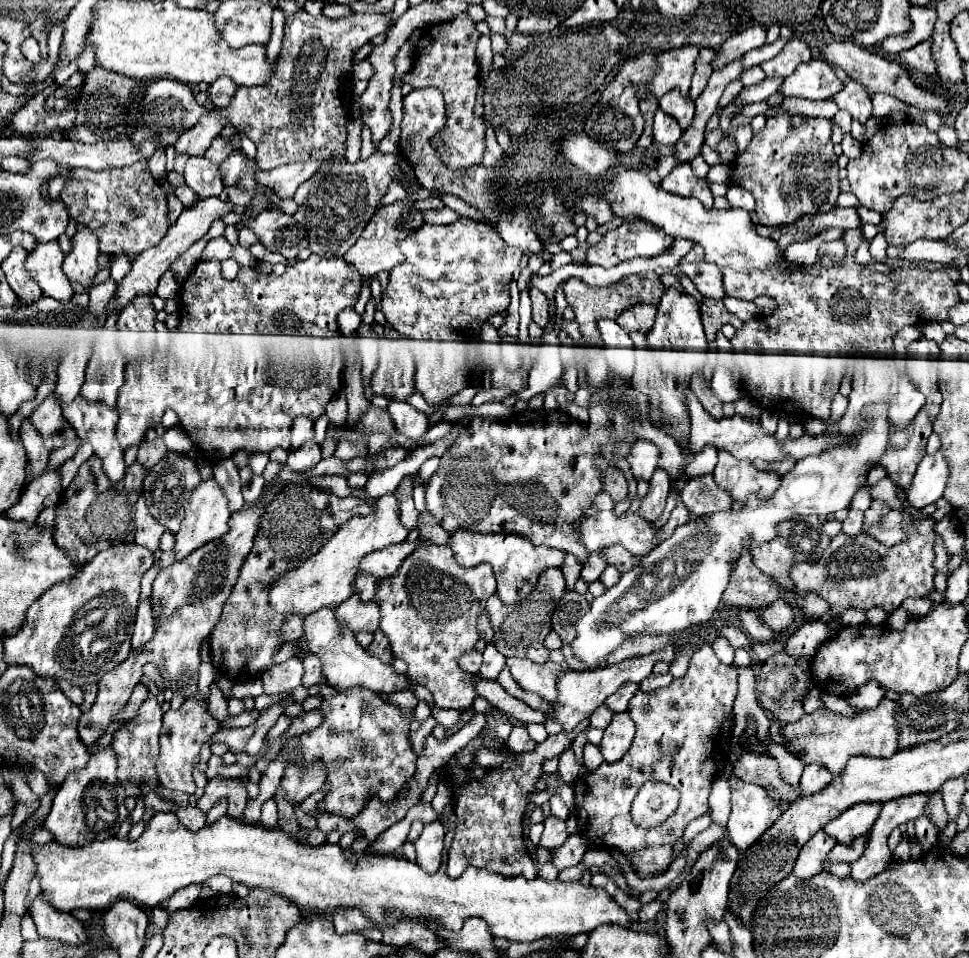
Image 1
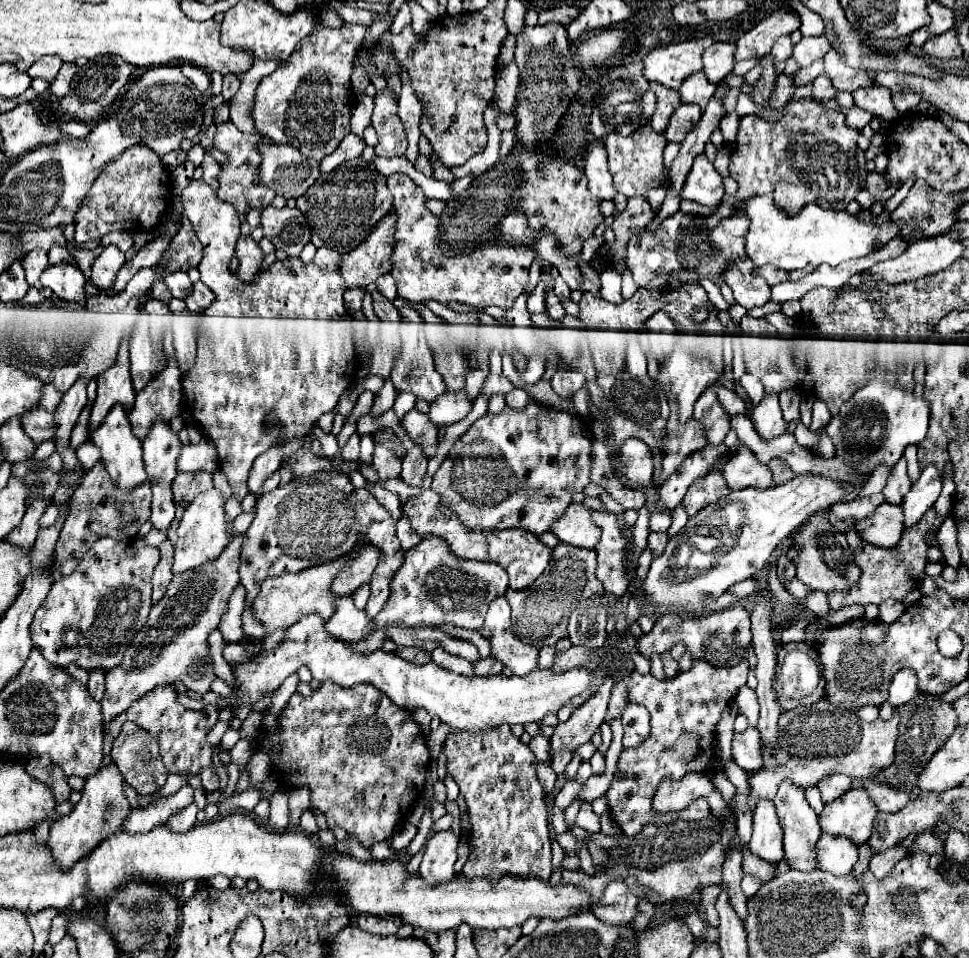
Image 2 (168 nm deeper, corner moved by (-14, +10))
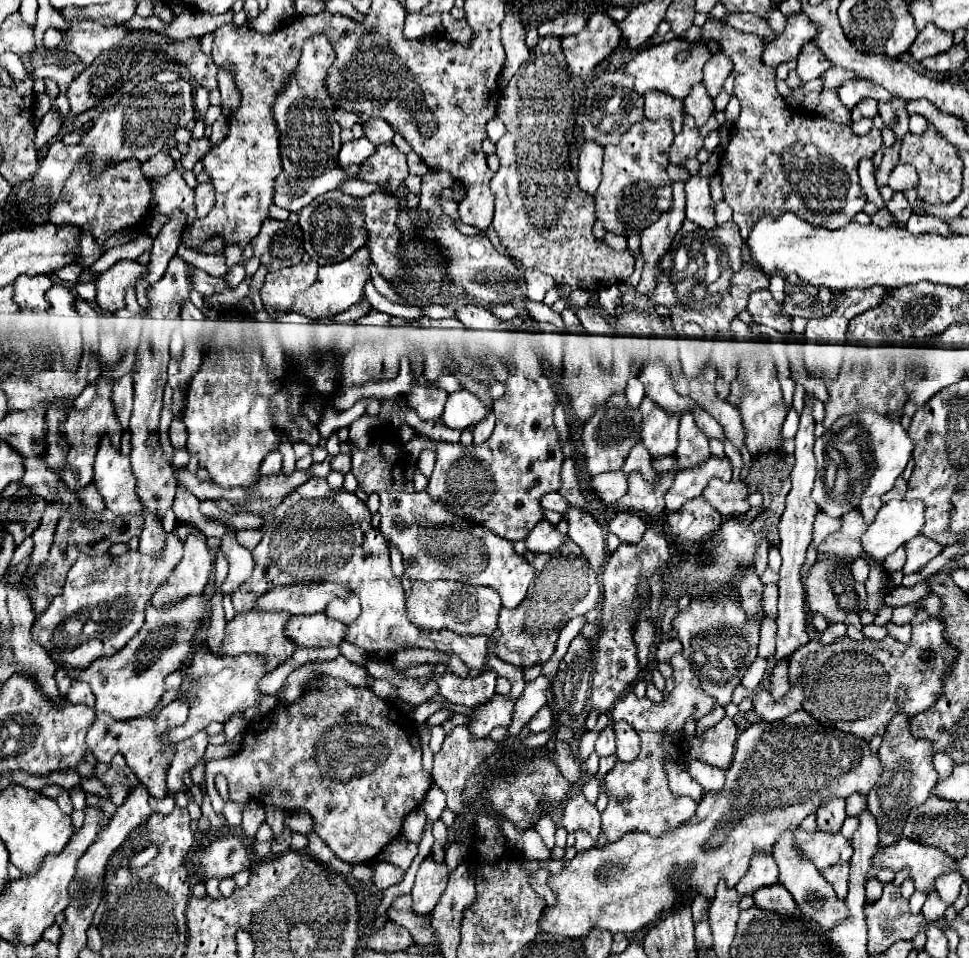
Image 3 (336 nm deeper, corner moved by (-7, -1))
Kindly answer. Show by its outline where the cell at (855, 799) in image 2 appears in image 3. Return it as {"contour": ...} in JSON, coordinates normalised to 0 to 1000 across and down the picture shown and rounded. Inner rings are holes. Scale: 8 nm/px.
{"contour":[[[822,865],[820,867],[820,884],[829,888],[829,892],[839,899],[845,909],[851,909],[858,903],[872,901],[880,892],[880,884],[868,870],[853,872],[849,867],[833,870]]]}

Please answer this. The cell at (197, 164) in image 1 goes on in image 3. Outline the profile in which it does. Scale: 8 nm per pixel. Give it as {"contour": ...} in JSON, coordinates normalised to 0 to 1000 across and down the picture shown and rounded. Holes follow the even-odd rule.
{"contour":[[[205,191],[201,197],[201,214],[203,214],[203,227],[212,227],[218,216],[222,214],[222,197],[218,191]]]}

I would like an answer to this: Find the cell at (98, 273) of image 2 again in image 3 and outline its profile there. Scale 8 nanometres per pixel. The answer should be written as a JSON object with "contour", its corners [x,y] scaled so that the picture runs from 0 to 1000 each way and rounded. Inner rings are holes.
{"contour":[[[123,272],[100,291],[100,318],[115,327],[127,323],[131,300],[139,300],[150,287],[152,277],[143,272]]]}

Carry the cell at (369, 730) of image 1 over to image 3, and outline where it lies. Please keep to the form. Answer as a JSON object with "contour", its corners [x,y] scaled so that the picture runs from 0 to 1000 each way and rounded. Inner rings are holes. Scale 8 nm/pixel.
{"contour":[[[333,707],[329,713],[315,717],[311,728],[300,736],[286,734],[273,748],[257,755],[247,786],[234,792],[220,792],[212,801],[214,809],[232,809],[236,834],[243,838],[253,840],[263,834],[269,840],[282,840],[292,847],[317,847],[323,855],[323,867],[350,897],[375,903],[412,874],[416,855],[434,840],[447,817],[445,809],[434,801],[434,776],[430,765],[412,751],[406,736],[391,730],[379,717],[364,717],[344,707]]]}

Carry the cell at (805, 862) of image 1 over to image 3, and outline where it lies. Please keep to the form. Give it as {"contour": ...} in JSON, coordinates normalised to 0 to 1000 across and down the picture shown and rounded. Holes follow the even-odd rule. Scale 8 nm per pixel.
{"contour":[[[866,901],[849,909],[849,918],[862,928],[866,938],[874,936],[874,915],[876,915],[876,901]]]}

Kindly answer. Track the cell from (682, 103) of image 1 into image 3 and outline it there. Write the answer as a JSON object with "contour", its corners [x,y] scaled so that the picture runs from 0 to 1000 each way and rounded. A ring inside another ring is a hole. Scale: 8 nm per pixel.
{"contour":[[[719,87],[713,93],[713,99],[705,105],[707,108],[707,118],[713,120],[717,124],[717,130],[723,135],[728,130],[728,126],[736,120],[738,112],[736,112],[736,103],[730,99],[730,93],[725,91],[725,87]]]}

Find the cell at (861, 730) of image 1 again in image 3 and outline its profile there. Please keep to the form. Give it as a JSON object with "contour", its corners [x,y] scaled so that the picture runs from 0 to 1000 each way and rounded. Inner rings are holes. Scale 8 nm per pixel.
{"contour":[[[829,740],[806,753],[783,753],[771,759],[759,778],[759,788],[754,801],[748,805],[748,819],[744,826],[732,826],[721,836],[719,851],[705,863],[682,872],[680,876],[668,870],[649,870],[635,880],[626,880],[624,884],[610,884],[604,890],[595,890],[589,901],[585,901],[579,911],[569,913],[564,924],[573,932],[573,943],[562,949],[562,959],[558,961],[558,972],[567,976],[602,980],[610,970],[631,972],[631,974],[647,974],[659,972],[668,963],[682,957],[682,953],[692,951],[703,943],[701,932],[695,928],[692,907],[695,903],[707,905],[715,903],[715,911],[711,915],[711,936],[713,926],[736,938],[738,924],[742,918],[748,918],[752,926],[759,926],[763,918],[771,911],[775,903],[777,890],[798,890],[798,882],[802,876],[816,865],[822,865],[833,851],[843,849],[845,840],[853,834],[868,832],[874,834],[878,828],[895,830],[899,822],[907,813],[907,790],[899,788],[893,773],[886,776],[886,794],[884,794],[884,769],[878,765],[870,765],[860,759],[849,759],[839,753],[837,746]]]}

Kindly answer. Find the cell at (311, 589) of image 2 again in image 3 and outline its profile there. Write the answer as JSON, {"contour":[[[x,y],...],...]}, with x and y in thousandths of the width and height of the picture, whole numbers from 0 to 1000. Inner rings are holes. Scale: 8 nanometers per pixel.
{"contour":[[[259,636],[255,642],[247,640],[243,642],[234,654],[232,654],[232,665],[228,669],[228,680],[226,684],[249,684],[249,682],[263,682],[267,686],[271,686],[271,690],[276,692],[276,700],[282,700],[286,694],[294,692],[302,680],[304,680],[304,673],[294,667],[292,663],[292,654],[296,650],[298,642],[294,638],[263,638]]]}

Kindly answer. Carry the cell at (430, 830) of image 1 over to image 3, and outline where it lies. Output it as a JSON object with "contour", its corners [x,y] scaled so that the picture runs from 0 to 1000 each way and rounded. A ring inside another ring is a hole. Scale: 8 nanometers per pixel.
{"contour":[[[441,895],[434,901],[424,930],[426,951],[430,955],[443,955],[449,949],[449,945],[453,943],[453,936],[461,926],[461,913],[463,913],[461,903],[449,901],[447,895]]]}

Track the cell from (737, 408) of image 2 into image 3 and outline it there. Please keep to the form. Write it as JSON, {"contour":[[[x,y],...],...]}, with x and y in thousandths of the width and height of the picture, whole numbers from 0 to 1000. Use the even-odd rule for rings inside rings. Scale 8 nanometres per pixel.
{"contour":[[[672,379],[668,381],[662,391],[659,391],[659,398],[664,400],[666,404],[666,412],[676,421],[680,423],[684,429],[697,433],[697,431],[705,431],[705,429],[711,429],[717,421],[709,414],[703,414],[695,408],[695,402],[692,402],[692,396],[690,396],[690,387],[682,381],[682,379]]]}

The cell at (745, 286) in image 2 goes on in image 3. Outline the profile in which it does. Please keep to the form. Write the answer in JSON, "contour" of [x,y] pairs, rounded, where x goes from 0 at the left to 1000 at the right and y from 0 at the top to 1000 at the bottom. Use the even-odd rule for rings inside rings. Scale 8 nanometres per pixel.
{"contour":[[[781,304],[779,308],[775,308],[771,325],[777,329],[779,337],[798,341],[800,346],[804,346],[810,352],[814,352],[818,348],[816,331],[806,325],[806,318],[796,310],[794,304]]]}

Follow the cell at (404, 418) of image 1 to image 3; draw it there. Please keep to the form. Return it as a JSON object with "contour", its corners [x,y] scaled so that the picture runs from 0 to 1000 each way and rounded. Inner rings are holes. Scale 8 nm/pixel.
{"contour":[[[476,406],[463,412],[457,431],[457,442],[465,448],[478,450],[496,442],[505,431],[507,431],[507,421],[501,421],[486,408]]]}

